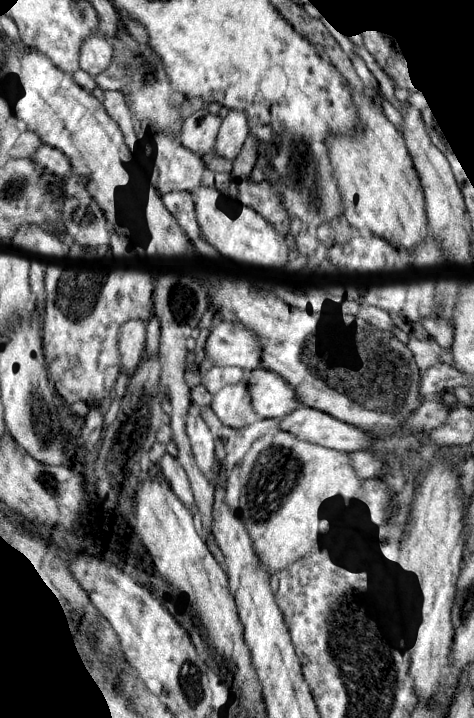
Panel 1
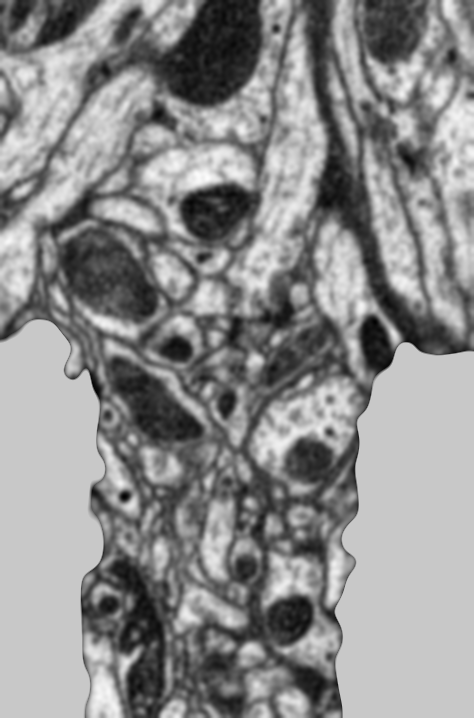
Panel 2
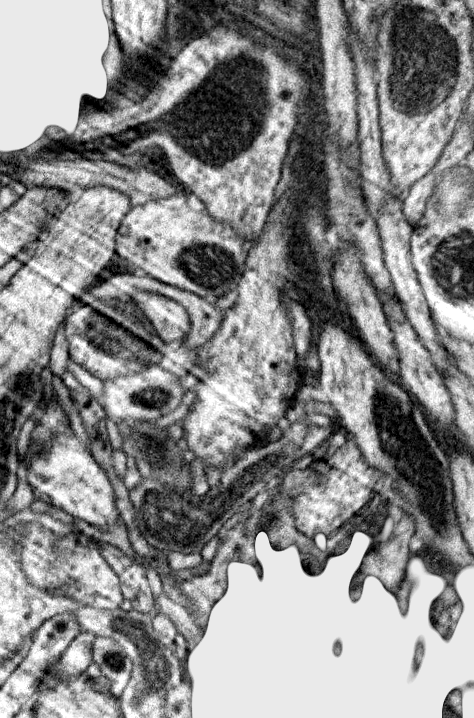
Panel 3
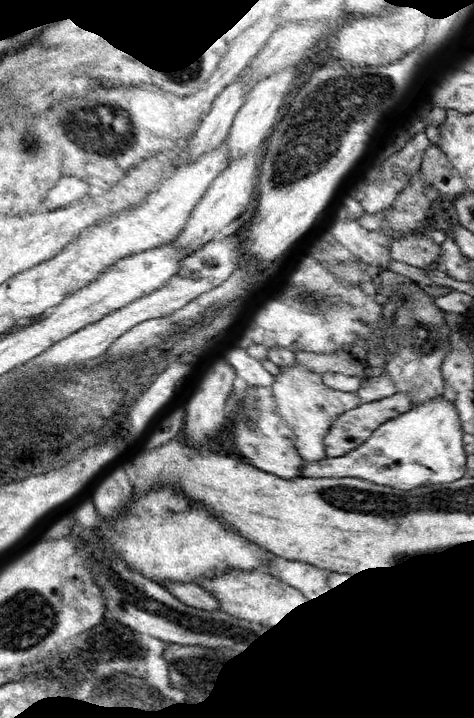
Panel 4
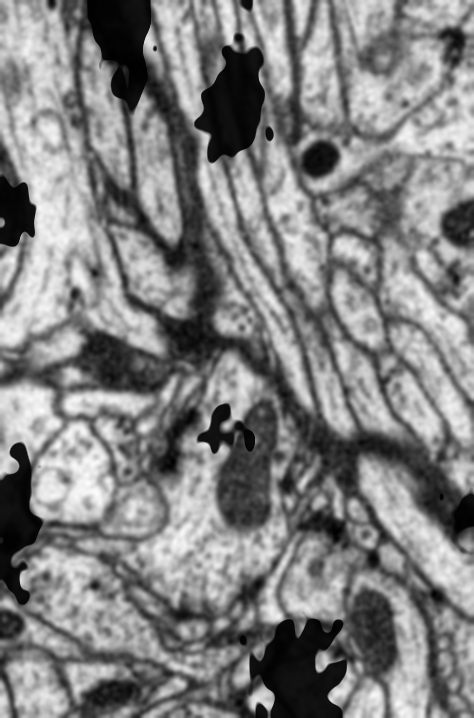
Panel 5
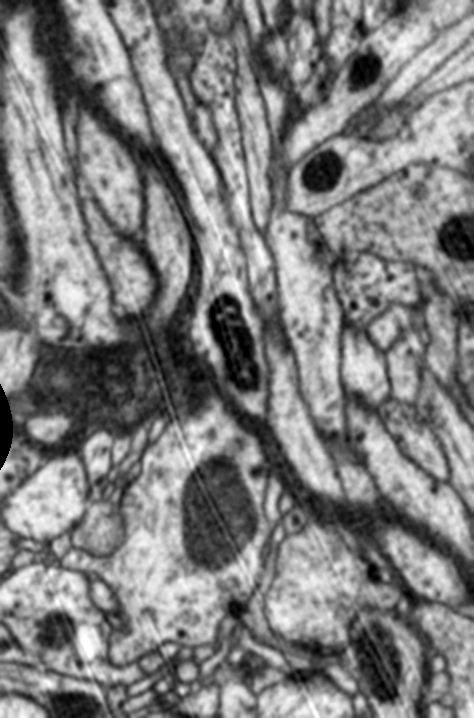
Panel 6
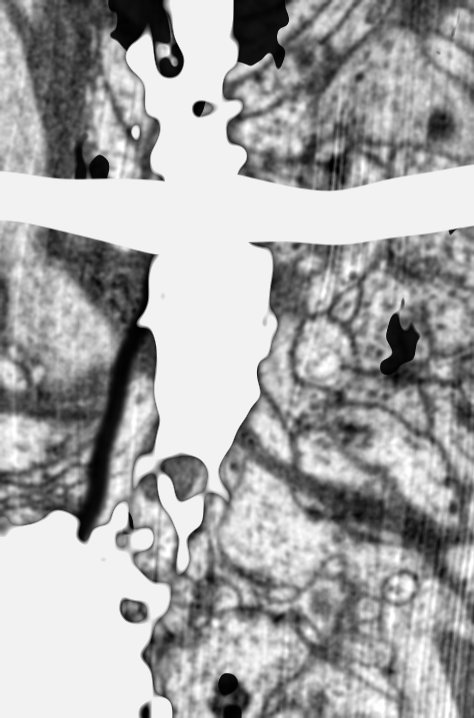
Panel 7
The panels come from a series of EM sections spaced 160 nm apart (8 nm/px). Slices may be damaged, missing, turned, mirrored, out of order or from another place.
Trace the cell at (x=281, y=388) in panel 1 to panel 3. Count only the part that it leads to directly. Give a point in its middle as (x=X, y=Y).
(x=171, y=319)

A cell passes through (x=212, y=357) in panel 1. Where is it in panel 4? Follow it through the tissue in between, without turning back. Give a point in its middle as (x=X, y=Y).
(x=304, y=400)

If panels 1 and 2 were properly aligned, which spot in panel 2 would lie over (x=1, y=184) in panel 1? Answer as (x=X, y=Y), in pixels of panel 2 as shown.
(x=306, y=631)

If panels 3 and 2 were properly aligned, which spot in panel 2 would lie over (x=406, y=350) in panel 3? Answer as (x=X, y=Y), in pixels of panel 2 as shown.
(x=401, y=299)

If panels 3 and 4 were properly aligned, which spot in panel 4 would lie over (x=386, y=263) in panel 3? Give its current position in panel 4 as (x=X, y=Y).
(x=119, y=209)

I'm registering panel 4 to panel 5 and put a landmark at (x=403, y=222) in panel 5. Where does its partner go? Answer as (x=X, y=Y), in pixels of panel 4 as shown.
(x=43, y=222)

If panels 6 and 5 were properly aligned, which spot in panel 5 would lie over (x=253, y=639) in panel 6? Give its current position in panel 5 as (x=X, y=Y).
(x=269, y=621)

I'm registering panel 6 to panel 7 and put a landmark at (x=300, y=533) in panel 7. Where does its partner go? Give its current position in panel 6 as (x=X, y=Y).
(x=360, y=593)

